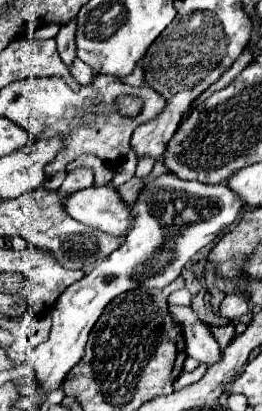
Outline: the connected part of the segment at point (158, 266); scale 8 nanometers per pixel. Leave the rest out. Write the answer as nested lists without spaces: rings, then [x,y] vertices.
[[[164,174],[146,184],[134,204],[136,224],[128,232],[124,244],[106,260],[98,262],[82,280],[70,284],[50,310],[50,340],[42,342],[28,354],[28,362],[38,376],[38,390],[54,390],[60,386],[72,366],[84,356],[88,334],[104,308],[122,292],[136,288],[164,288],[182,274],[184,264],[232,222],[236,222],[242,202],[226,184],[202,184],[182,180],[176,174]]]

